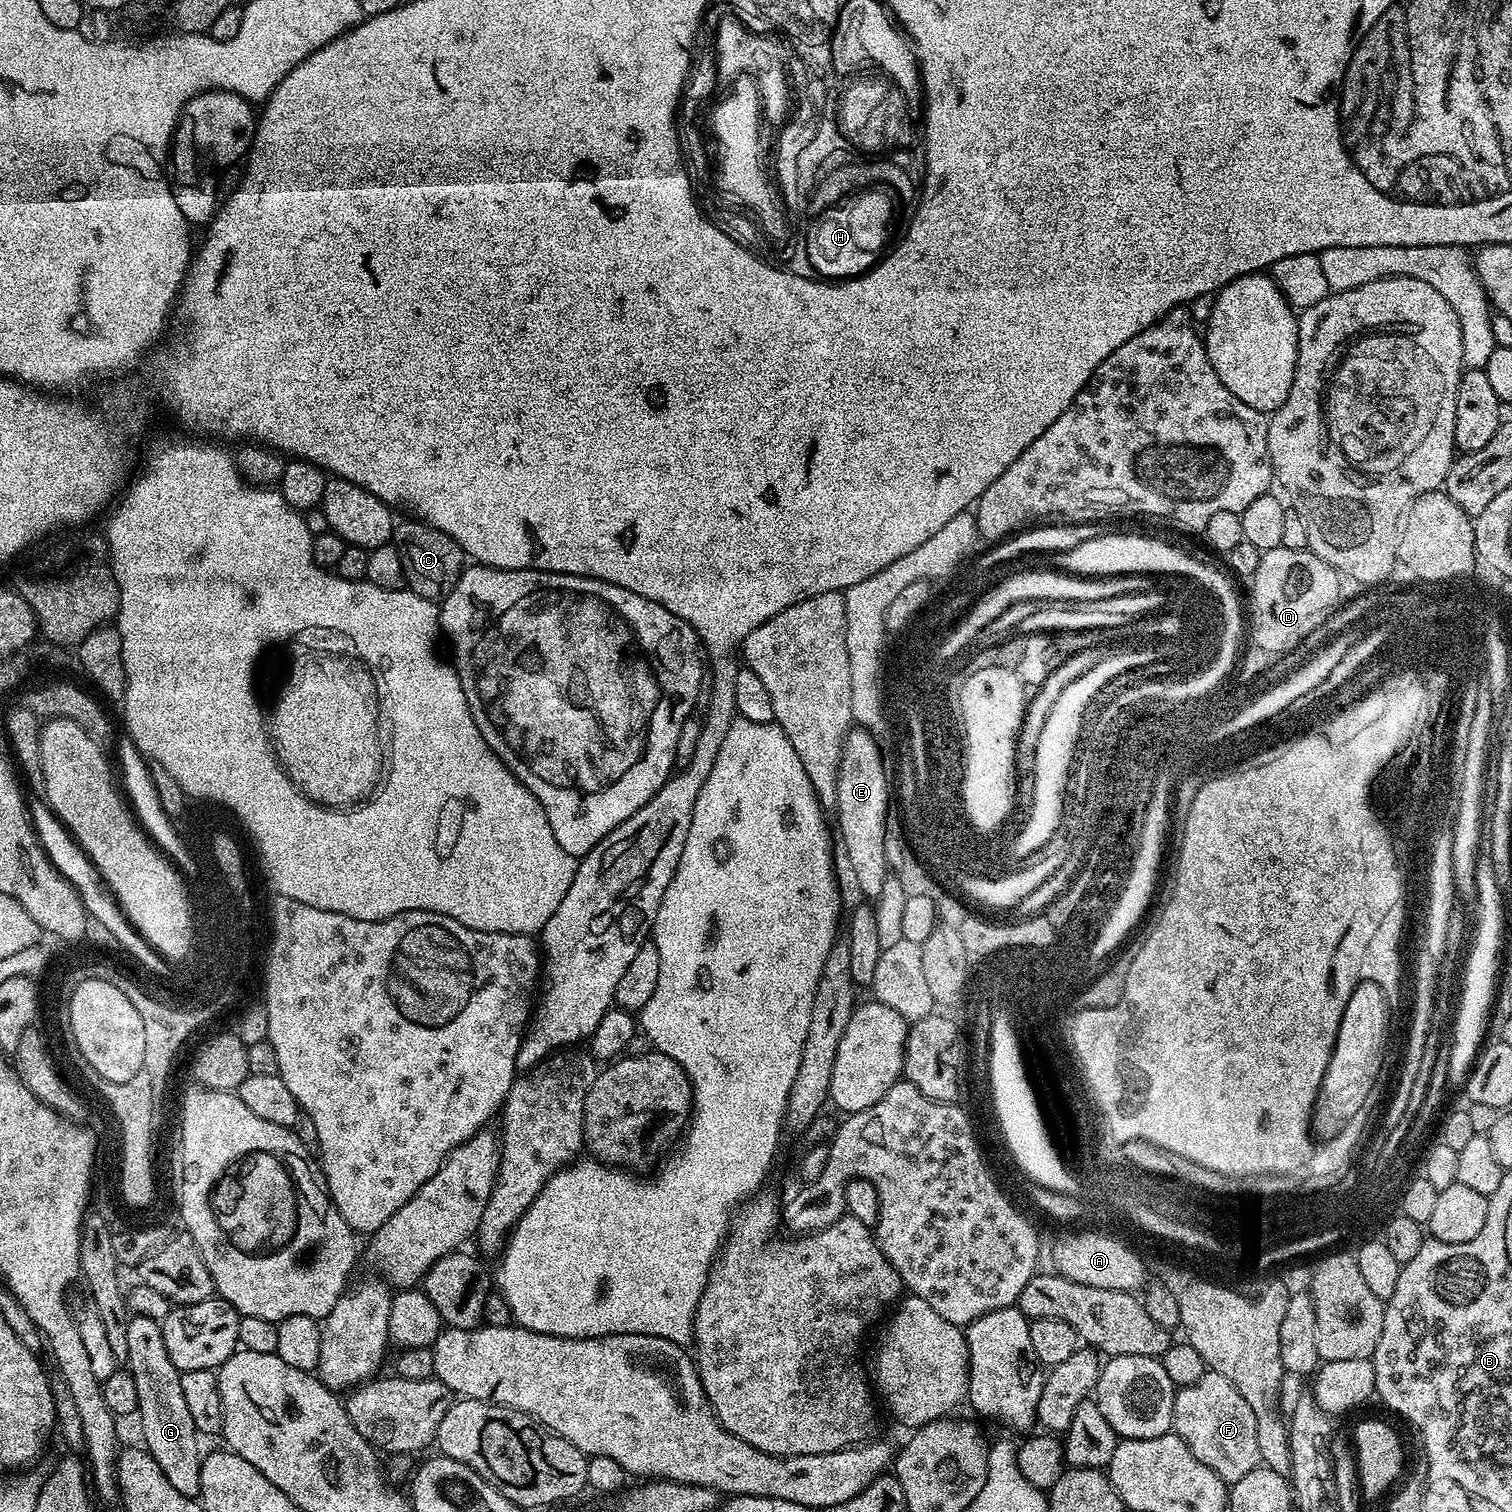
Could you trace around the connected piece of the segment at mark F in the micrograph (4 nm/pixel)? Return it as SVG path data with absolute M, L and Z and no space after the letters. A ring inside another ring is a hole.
M1205 1371L1198 1382L1179 1389L1174 1398L1172 1432L1186 1442L1190 1454L1231 1486L1260 1463L1254 1411L1222 1375Z

